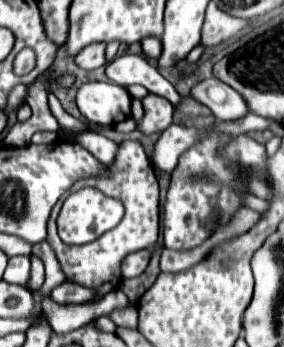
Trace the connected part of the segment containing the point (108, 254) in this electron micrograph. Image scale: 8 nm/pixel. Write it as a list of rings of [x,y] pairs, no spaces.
[[[145,148],[143,150],[143,160],[123,160],[119,158],[119,150],[115,161],[107,165],[112,176],[99,176],[99,178],[85,178],[83,182],[92,184],[101,192],[109,197],[117,198],[123,202],[125,208],[125,216],[119,224],[111,231],[105,232],[101,238],[97,238],[91,244],[83,244],[83,246],[69,246],[65,244],[58,235],[57,226],[55,226],[55,218],[58,217],[63,202],[71,191],[66,192],[51,211],[51,218],[47,222],[47,242],[51,244],[51,248],[55,250],[55,256],[63,268],[63,274],[67,280],[84,286],[85,288],[99,289],[97,292],[97,300],[101,300],[107,292],[111,292],[115,288],[115,284],[121,282],[121,274],[119,274],[119,264],[123,260],[123,256],[137,252],[141,248],[153,246],[159,238],[159,184],[157,184],[157,176],[155,170],[147,158]]]

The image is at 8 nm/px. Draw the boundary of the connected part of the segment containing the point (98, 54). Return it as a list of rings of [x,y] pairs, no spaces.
[[[89,44],[85,46],[79,56],[75,56],[75,62],[83,68],[83,70],[95,70],[99,66],[105,64],[105,46],[107,44]]]

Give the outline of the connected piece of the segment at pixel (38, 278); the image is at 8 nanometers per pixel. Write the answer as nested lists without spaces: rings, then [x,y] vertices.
[[[31,256],[31,282],[29,288],[37,290],[41,286],[41,282],[45,280],[45,270],[43,270],[43,262],[39,260],[39,256]]]

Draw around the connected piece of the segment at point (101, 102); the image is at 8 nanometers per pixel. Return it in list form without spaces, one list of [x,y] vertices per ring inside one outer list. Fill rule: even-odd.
[[[89,82],[77,92],[83,118],[99,126],[115,126],[131,118],[131,96],[123,86],[111,82]]]

